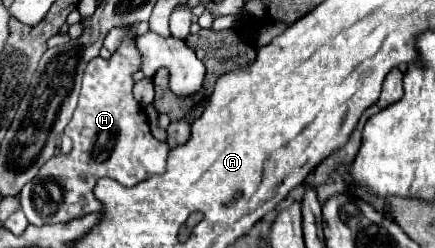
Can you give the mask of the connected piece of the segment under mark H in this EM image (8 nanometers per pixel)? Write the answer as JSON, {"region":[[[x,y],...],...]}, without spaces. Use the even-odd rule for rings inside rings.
{"region":[[[125,26],[125,30],[129,32],[109,60],[97,56],[85,68],[79,104],[65,130],[73,140],[71,154],[53,156],[19,194],[21,208],[33,226],[59,224],[99,212],[103,204],[93,194],[99,178],[113,178],[123,186],[135,186],[165,170],[169,146],[151,136],[145,110],[133,98],[133,74],[141,70],[141,54],[133,26]]]}

